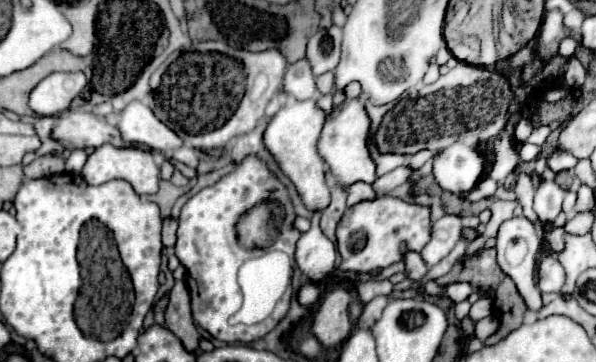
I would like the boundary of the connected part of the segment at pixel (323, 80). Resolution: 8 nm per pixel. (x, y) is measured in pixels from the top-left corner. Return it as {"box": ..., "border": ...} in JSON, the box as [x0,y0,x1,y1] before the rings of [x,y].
{"box":[316,73,334,93],"border":[[[326,73],[326,75],[320,75],[316,79],[316,87],[320,93],[332,93],[334,91],[334,73]]]}

